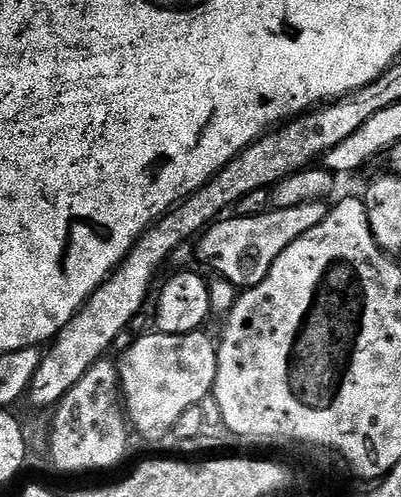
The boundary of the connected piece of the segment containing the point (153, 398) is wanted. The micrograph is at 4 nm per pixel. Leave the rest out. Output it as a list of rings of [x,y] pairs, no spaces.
[[[197,330],[186,335],[151,331],[137,338],[118,362],[122,396],[132,428],[151,445],[172,432],[184,411],[202,403],[212,394],[217,374],[216,342]]]

